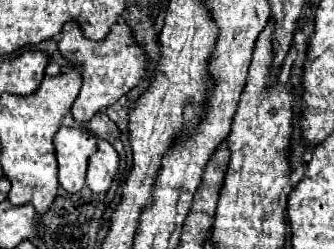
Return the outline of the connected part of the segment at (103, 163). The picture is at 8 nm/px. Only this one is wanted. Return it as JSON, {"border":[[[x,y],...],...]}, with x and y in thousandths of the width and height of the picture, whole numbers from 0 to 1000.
{"border":[[[296,562],[296,594],[266,651],[266,691],[260,691],[266,755],[284,779],[314,779],[332,755],[350,683],[356,683],[350,602],[320,562]]]}

